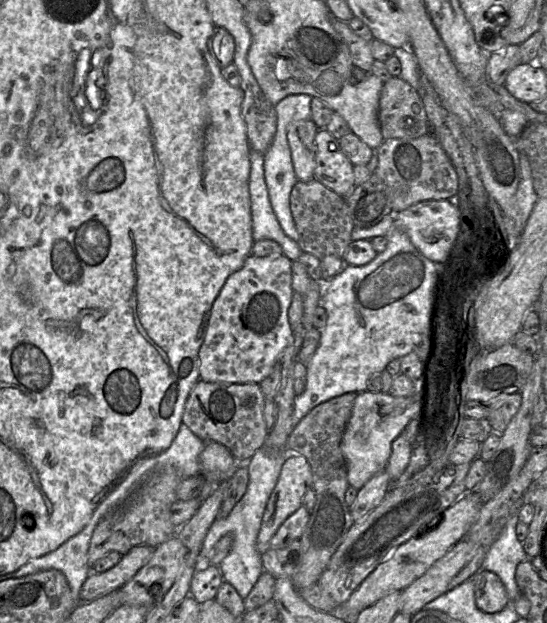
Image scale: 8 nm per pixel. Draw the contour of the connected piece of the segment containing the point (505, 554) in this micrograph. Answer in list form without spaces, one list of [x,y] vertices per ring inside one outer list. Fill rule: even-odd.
[[[517,513],[511,515],[499,537],[490,546],[481,566],[482,570],[499,576],[510,602],[514,602],[520,596],[515,580],[516,568],[518,564],[528,559],[522,543],[516,536],[515,529],[518,522]]]

